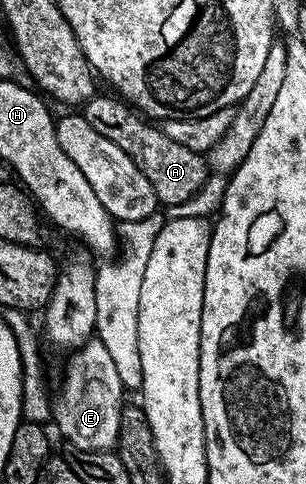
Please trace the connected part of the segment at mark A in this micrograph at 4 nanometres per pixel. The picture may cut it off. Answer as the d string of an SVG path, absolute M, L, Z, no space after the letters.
M97 93L95 98L83 103L82 113L86 124L90 124L98 136L106 136L110 144L118 144L118 148L122 148L122 152L126 152L126 156L138 164L142 176L150 180L150 188L154 188L156 201L161 207L180 205L194 197L210 175L205 155L182 148L182 144L174 144L174 140L170 140L162 128L145 121L127 101L108 94Z

